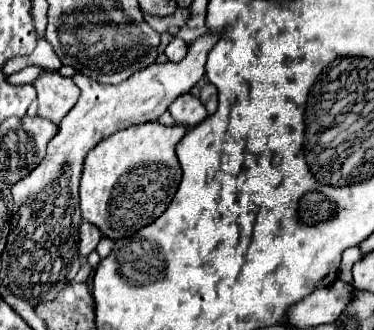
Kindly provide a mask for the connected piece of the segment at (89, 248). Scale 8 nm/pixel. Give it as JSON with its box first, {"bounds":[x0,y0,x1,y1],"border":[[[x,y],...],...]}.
{"bounds":[80,221,102,259],"border":[[[86,221],[82,223],[82,227],[80,227],[80,257],[82,259],[86,259],[96,249],[100,237],[102,237],[102,233],[96,225],[86,223]]]}

